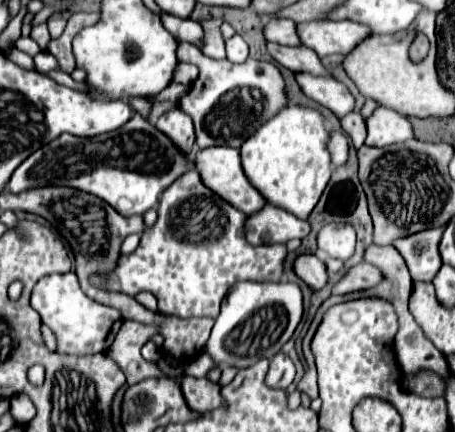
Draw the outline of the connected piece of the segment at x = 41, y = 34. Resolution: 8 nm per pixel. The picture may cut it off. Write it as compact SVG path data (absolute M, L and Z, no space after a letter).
M45 23L35 25L35 27L31 29L31 37L37 41L37 45L41 47L41 51L47 51L47 45L49 45L51 37L49 37L49 31L47 31L47 25L45 25Z

